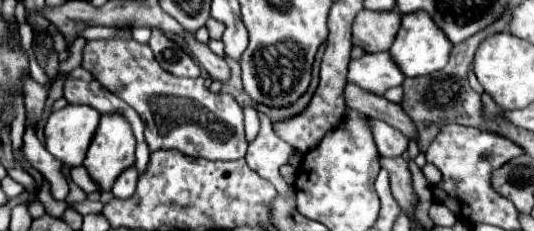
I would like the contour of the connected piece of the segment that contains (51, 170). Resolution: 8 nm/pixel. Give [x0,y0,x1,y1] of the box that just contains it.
[24,122,68,200]

